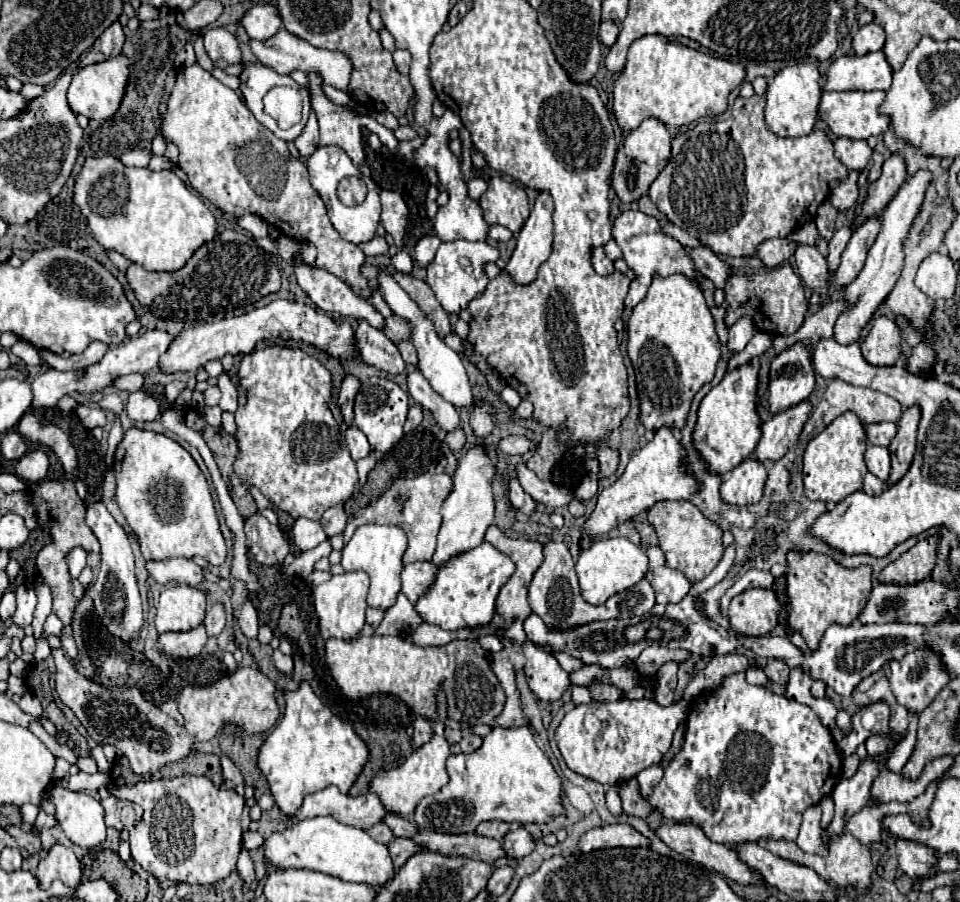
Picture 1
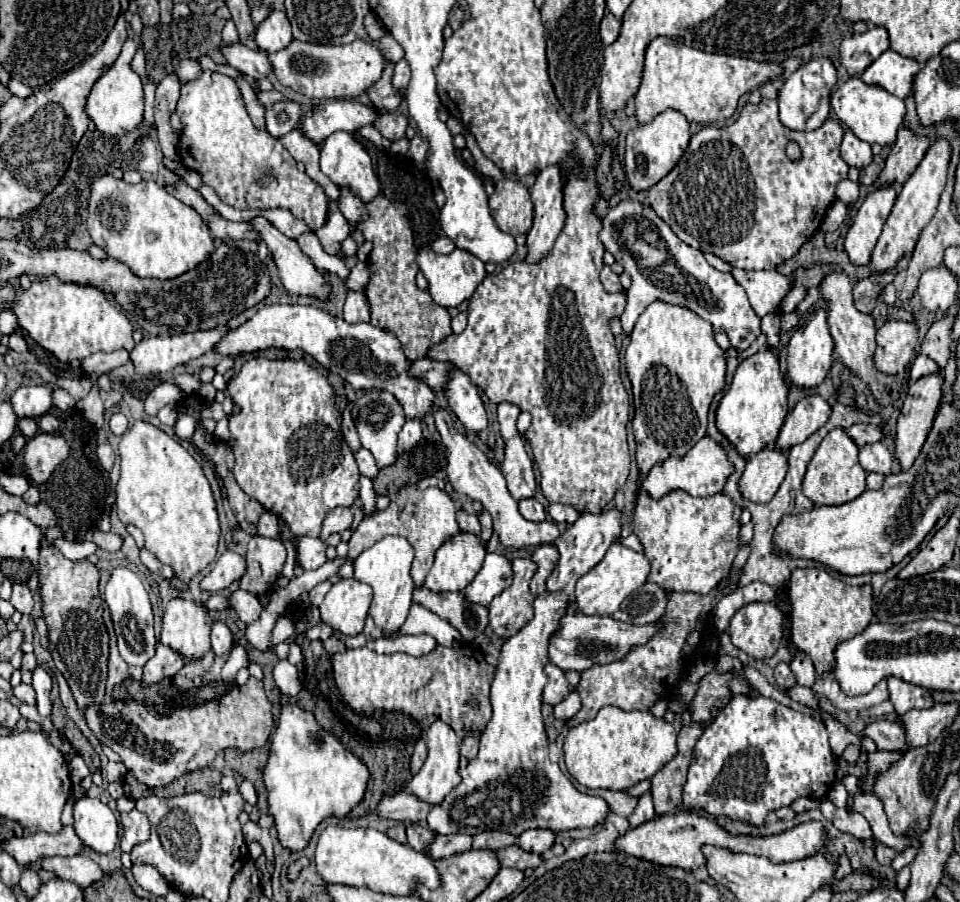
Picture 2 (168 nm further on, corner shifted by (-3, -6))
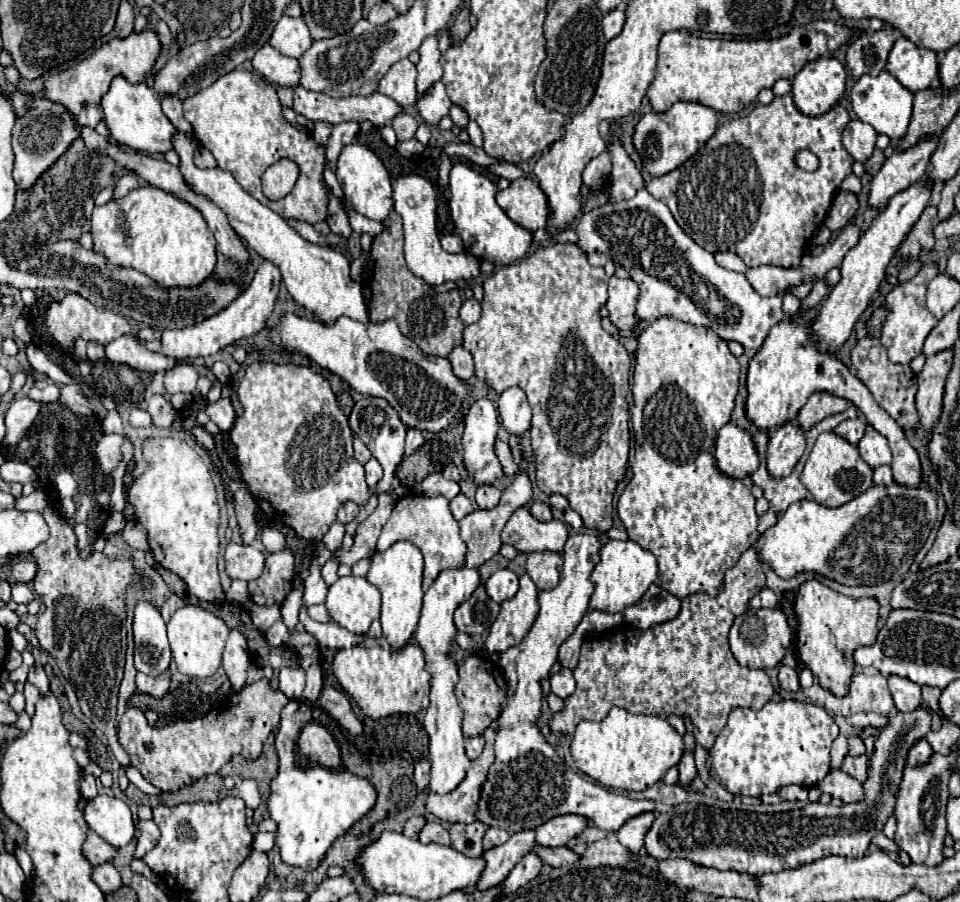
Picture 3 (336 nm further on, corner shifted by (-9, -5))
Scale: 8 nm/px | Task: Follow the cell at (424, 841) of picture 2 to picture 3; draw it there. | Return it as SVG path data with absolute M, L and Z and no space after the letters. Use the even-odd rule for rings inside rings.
M429 819L427 825L421 829L419 841L421 841L421 843L441 843L441 845L451 845L447 827L445 827L441 821L435 821L435 819Z

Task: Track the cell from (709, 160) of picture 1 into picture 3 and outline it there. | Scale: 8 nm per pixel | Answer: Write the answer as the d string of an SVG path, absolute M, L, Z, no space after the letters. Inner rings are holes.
M791 95L775 97L769 105L757 103L747 117L729 119L719 125L707 145L689 157L681 167L667 175L653 177L647 191L671 209L679 227L705 251L733 251L747 267L799 267L803 249L823 225L835 191L841 181L851 175L853 157L841 145L841 133L847 123L849 113L843 105L835 105L819 117L809 117L795 107ZM801 149L809 149L819 157L819 169L815 173L807 173L797 167L795 155Z

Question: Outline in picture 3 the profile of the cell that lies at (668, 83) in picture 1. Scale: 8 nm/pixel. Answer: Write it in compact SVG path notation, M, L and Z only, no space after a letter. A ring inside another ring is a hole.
M823 19L795 27L779 39L755 39L755 41L703 39L703 37L693 37L687 31L667 31L659 43L657 75L647 89L647 97L655 111L667 111L677 101L699 101L703 105L713 107L719 113L735 113L743 105L753 103L763 87L773 87L777 79L793 79L807 61L813 61L819 55L821 57L831 55L831 51L837 51L843 43L847 43L853 35L859 33L861 31L855 31L853 27L841 21L823 21Z

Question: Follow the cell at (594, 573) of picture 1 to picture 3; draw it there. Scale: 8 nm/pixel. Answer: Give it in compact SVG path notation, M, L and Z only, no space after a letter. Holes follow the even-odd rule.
M607 541L601 551L601 561L595 565L591 573L591 581L595 585L595 591L589 601L589 609L605 611L605 613L617 613L623 611L629 605L637 605L651 583L657 579L657 559L651 551L643 549L635 541Z

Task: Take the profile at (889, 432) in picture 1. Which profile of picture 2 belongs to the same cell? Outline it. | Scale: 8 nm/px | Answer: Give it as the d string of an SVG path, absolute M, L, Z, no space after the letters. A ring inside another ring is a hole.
M869 424L851 426L851 428L847 430L847 434L855 440L857 446L865 446L865 444L873 444L873 442L883 440L883 430L877 428L877 426L869 426Z

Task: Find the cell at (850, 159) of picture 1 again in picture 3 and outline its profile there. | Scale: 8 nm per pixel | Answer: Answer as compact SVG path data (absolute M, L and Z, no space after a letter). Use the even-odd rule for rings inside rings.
M853 119L843 129L841 143L855 161L863 163L871 157L871 153L875 149L875 139L877 139L877 131L871 125L867 125L859 119Z

